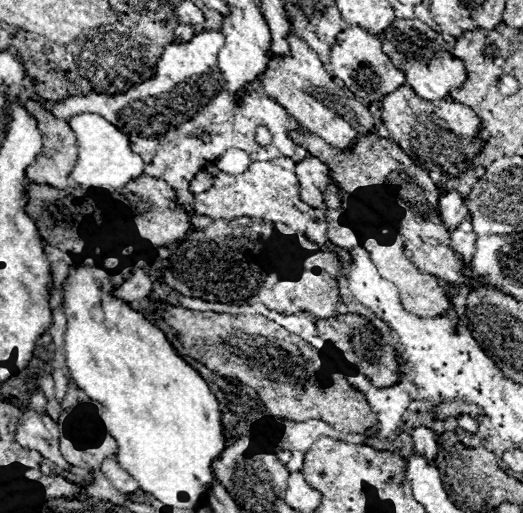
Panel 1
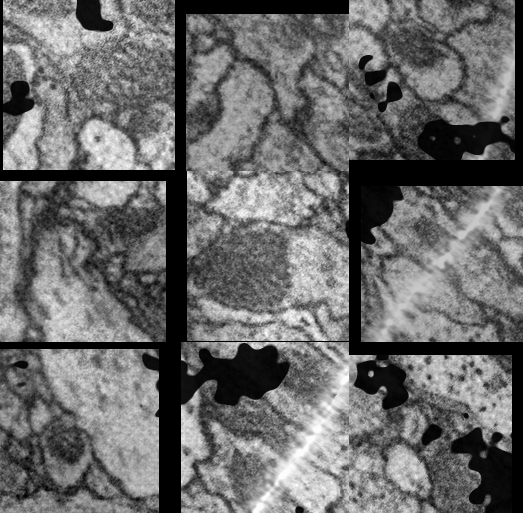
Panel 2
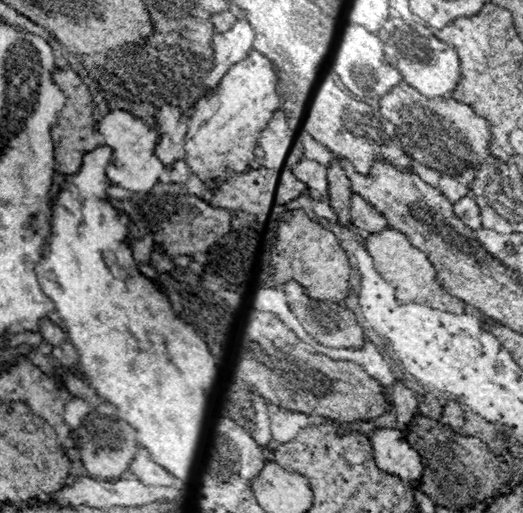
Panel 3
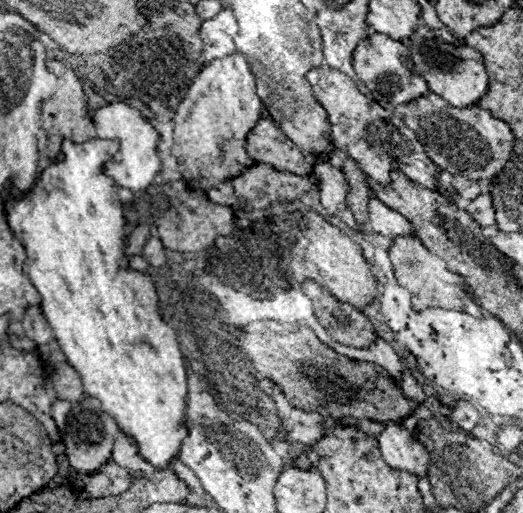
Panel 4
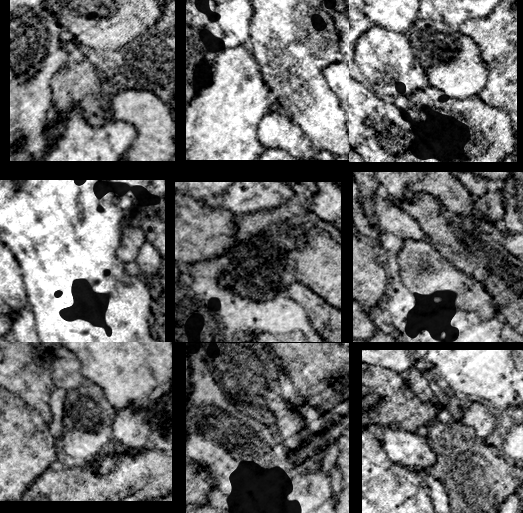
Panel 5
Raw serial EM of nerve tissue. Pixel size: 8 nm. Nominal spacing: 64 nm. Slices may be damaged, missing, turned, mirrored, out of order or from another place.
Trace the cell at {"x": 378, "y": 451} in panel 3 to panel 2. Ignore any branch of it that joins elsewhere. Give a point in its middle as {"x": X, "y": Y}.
{"x": 402, "y": 465}

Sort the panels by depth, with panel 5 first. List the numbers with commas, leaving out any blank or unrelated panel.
5, 4, 3, 2, 1

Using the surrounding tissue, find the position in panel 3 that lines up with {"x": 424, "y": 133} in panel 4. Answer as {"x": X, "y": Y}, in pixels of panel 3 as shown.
{"x": 408, "y": 128}

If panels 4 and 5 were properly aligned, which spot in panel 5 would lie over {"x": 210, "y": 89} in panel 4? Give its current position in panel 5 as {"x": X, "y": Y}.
{"x": 221, "y": 78}

